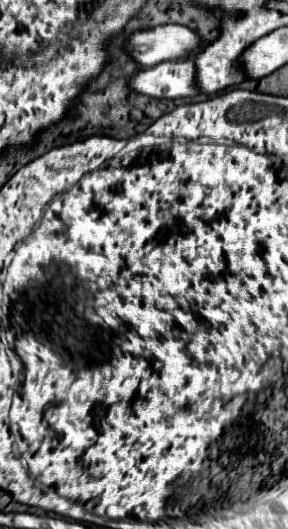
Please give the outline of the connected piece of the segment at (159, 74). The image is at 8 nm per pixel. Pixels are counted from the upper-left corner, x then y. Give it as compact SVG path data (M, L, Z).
M167 61L141 73L133 73L127 81L127 87L133 93L159 97L159 99L179 99L199 95L195 85L195 67L193 61Z

